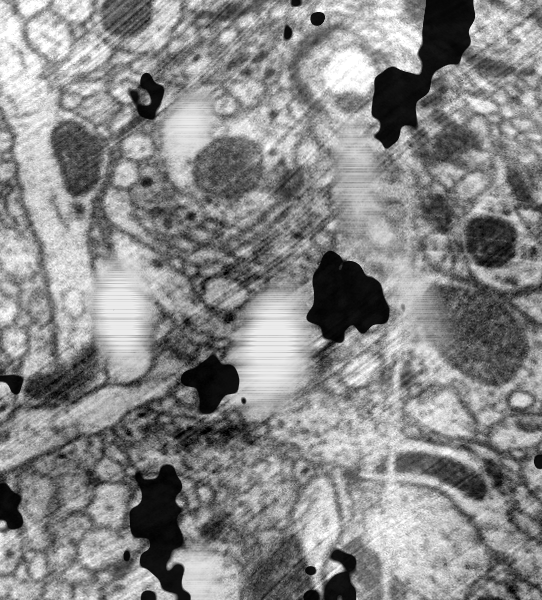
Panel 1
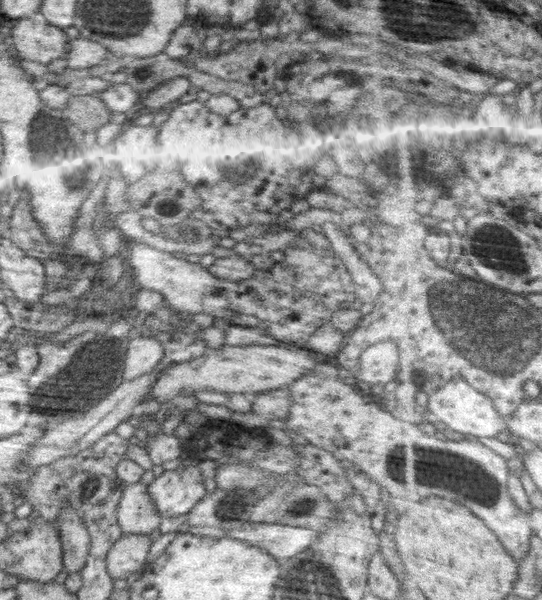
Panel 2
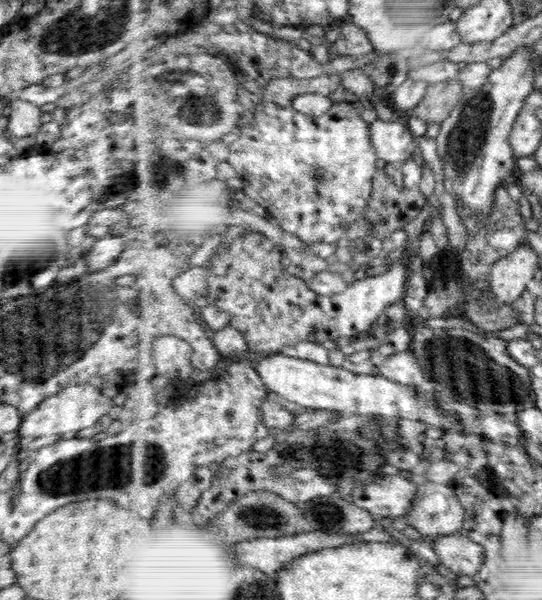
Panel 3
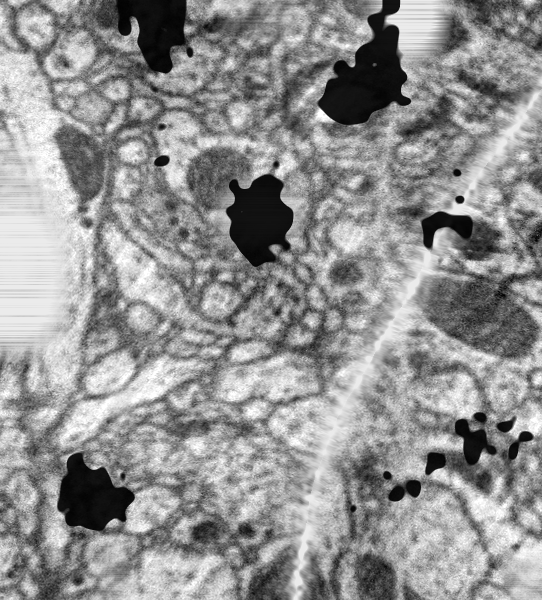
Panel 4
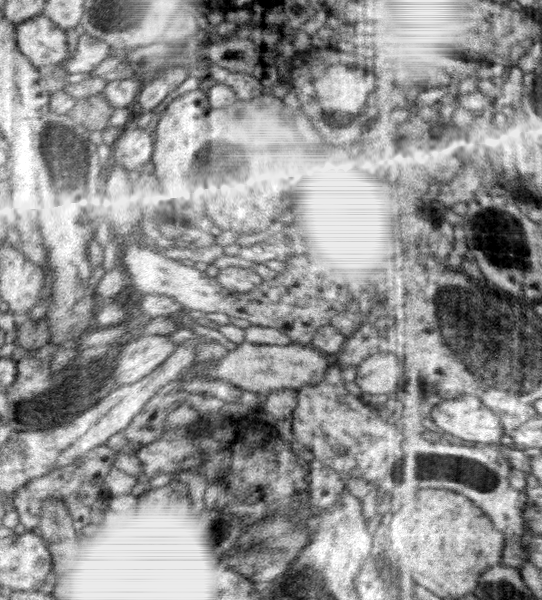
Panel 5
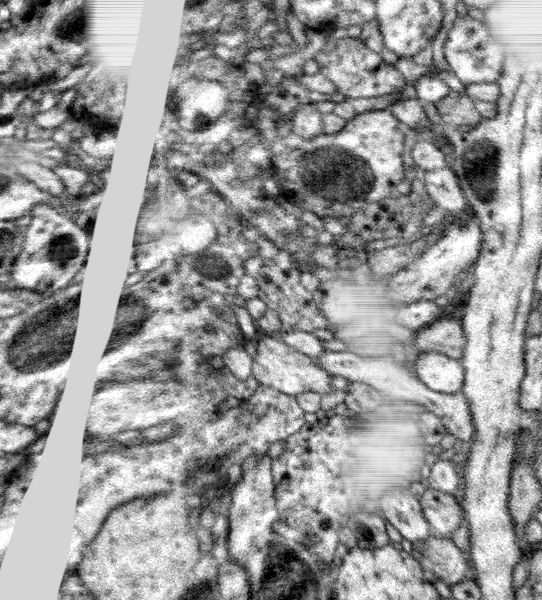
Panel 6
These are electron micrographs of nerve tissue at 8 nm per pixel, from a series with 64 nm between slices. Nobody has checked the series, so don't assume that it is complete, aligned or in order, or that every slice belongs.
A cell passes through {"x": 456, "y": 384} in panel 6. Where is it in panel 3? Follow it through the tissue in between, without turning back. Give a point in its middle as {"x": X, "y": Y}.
{"x": 402, "y": 367}

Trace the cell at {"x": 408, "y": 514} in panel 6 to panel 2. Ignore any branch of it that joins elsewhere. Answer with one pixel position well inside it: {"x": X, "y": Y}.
{"x": 176, "y": 492}

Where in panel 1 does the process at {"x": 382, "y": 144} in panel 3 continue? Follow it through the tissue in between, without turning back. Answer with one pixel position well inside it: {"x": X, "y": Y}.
{"x": 138, "y": 147}

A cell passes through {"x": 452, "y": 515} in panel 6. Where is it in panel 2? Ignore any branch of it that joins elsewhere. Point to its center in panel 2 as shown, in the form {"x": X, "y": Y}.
{"x": 137, "y": 515}

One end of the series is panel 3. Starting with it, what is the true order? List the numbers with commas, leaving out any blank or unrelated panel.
3, 2, 5, 1, 4, 6

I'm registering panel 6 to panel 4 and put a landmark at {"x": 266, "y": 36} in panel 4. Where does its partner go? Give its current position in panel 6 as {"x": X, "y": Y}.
{"x": 276, "y": 35}

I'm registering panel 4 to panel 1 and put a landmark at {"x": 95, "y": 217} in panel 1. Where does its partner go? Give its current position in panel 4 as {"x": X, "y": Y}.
{"x": 103, "y": 225}

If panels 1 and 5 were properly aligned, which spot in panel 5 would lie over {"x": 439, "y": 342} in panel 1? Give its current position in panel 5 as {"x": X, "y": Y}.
{"x": 456, "y": 349}

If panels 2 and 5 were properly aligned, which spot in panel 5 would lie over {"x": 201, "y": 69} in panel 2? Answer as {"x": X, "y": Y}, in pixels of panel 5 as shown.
{"x": 201, "y": 51}

